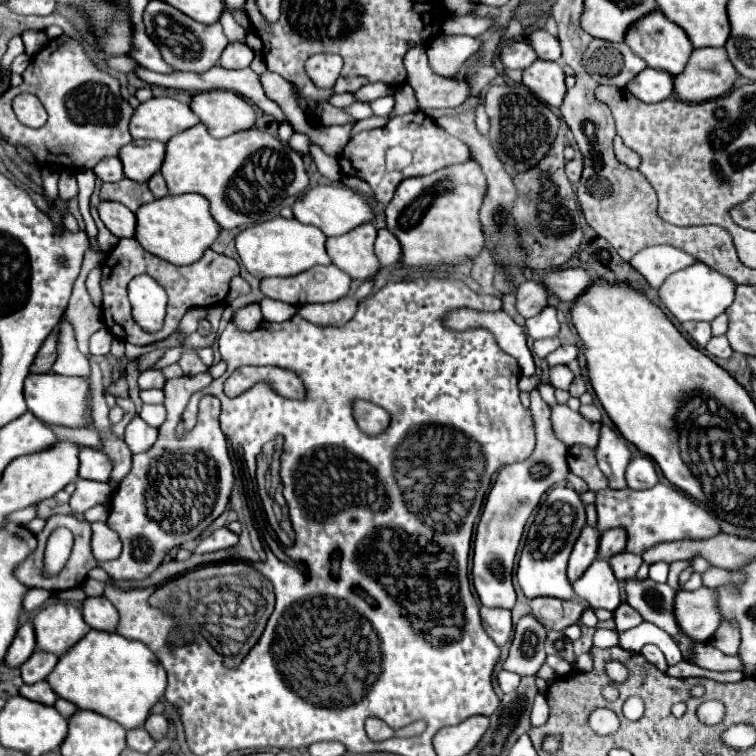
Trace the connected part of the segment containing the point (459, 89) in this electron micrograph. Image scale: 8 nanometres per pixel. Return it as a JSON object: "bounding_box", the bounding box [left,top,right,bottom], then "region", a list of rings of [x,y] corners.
{"bounding_box":[404,50,470,110],"region":[[[412,50],[404,58],[408,72],[408,84],[416,90],[420,110],[426,108],[454,108],[470,96],[470,86],[464,80],[448,80],[432,74],[426,58],[426,50]]]}

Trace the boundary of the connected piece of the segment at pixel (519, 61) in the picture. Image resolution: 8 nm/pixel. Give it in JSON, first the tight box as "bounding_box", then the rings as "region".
{"bounding_box":[500,40,536,68],"region":[[[512,40],[510,44],[504,46],[504,50],[500,52],[500,62],[504,64],[504,68],[528,68],[534,60],[536,60],[536,52],[532,50],[532,46],[524,40]]]}

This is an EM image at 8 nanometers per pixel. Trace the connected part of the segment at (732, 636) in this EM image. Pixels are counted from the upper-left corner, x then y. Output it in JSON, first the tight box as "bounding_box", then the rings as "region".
{"bounding_box":[710,624,740,656],"region":[[[722,624],[716,634],[710,640],[720,652],[728,656],[738,656],[740,654],[740,632],[736,630],[734,624]]]}

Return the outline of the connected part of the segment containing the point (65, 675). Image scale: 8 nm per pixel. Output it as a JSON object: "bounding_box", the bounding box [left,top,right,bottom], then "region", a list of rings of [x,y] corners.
{"bounding_box":[46,630,166,730],"region":[[[90,630],[64,656],[60,656],[46,682],[60,698],[78,708],[100,712],[130,730],[140,728],[150,708],[162,698],[166,672],[144,642],[128,640],[116,632]]]}

